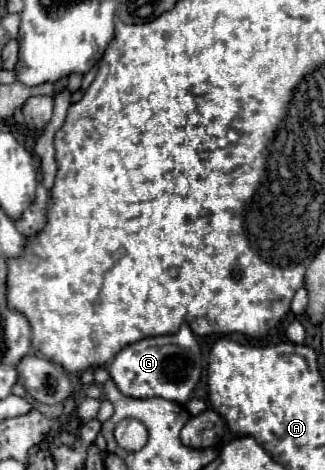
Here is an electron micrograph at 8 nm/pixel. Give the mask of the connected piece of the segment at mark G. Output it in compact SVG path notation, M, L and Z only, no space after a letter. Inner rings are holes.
M183 324L181 330L175 334L175 338L157 336L157 338L145 338L145 340L125 346L109 364L109 374L125 396L133 396L133 398L161 396L165 400L185 404L191 396L191 390L195 388L195 384L199 380L199 372L195 368L191 354L195 356L195 360L199 360L201 348L199 348L197 338L191 332L191 328L187 324Z

